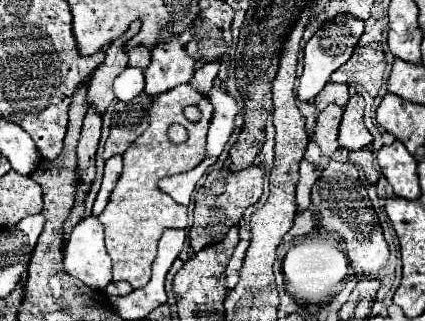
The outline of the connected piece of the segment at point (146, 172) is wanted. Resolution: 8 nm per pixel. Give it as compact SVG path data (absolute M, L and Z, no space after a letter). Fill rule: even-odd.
M177 85L177 89L165 91L153 99L151 123L147 131L135 139L123 153L123 173L109 197L105 211L99 215L105 227L107 253L113 259L113 281L127 281L133 289L143 287L151 277L151 263L157 255L157 243L167 227L187 227L187 207L175 203L167 193L157 189L157 181L169 175L185 173L197 167L205 157L205 135L211 121L213 107L205 95L199 95L189 85ZM195 105L201 111L199 121L185 117L185 107ZM173 123L181 123L189 131L189 139L181 145L173 145L167 137L167 129Z

